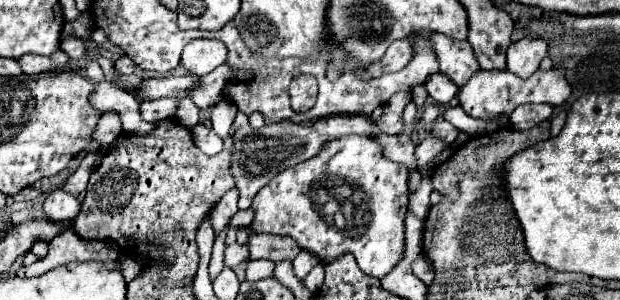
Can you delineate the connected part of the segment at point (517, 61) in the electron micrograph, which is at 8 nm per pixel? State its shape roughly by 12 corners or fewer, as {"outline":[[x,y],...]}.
{"outline":[[522,38],[508,48],[508,70],[528,78],[538,70],[548,44]]}

